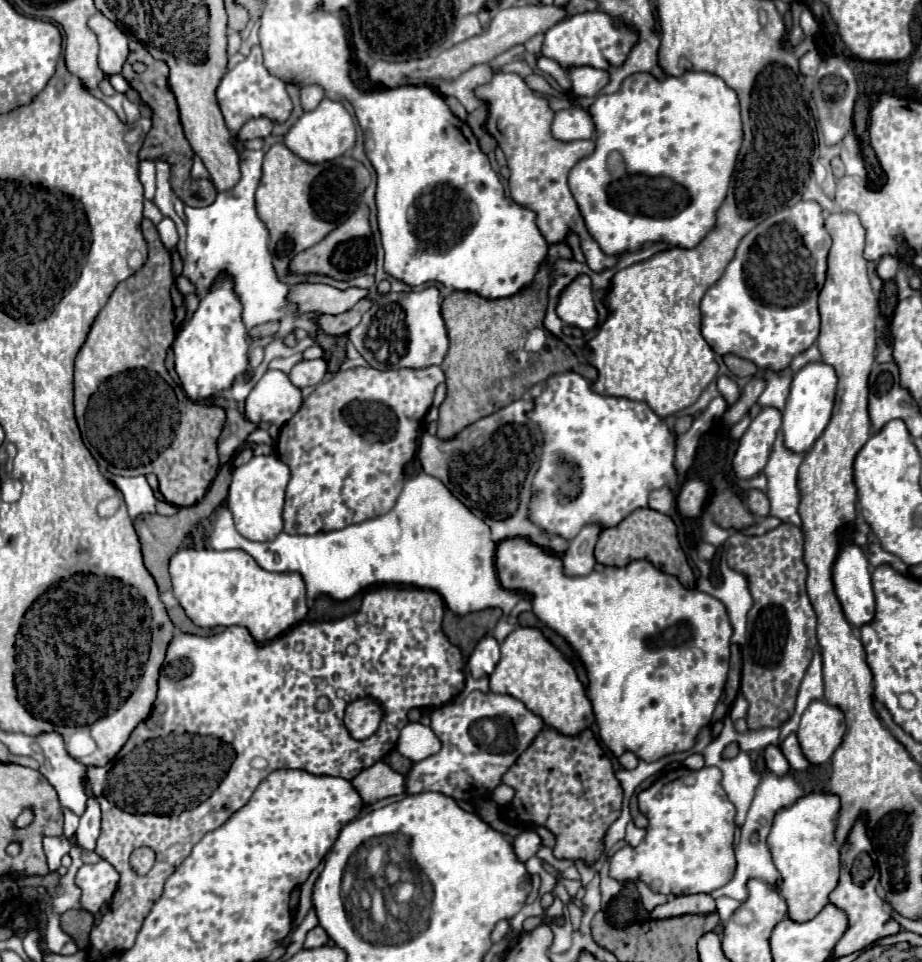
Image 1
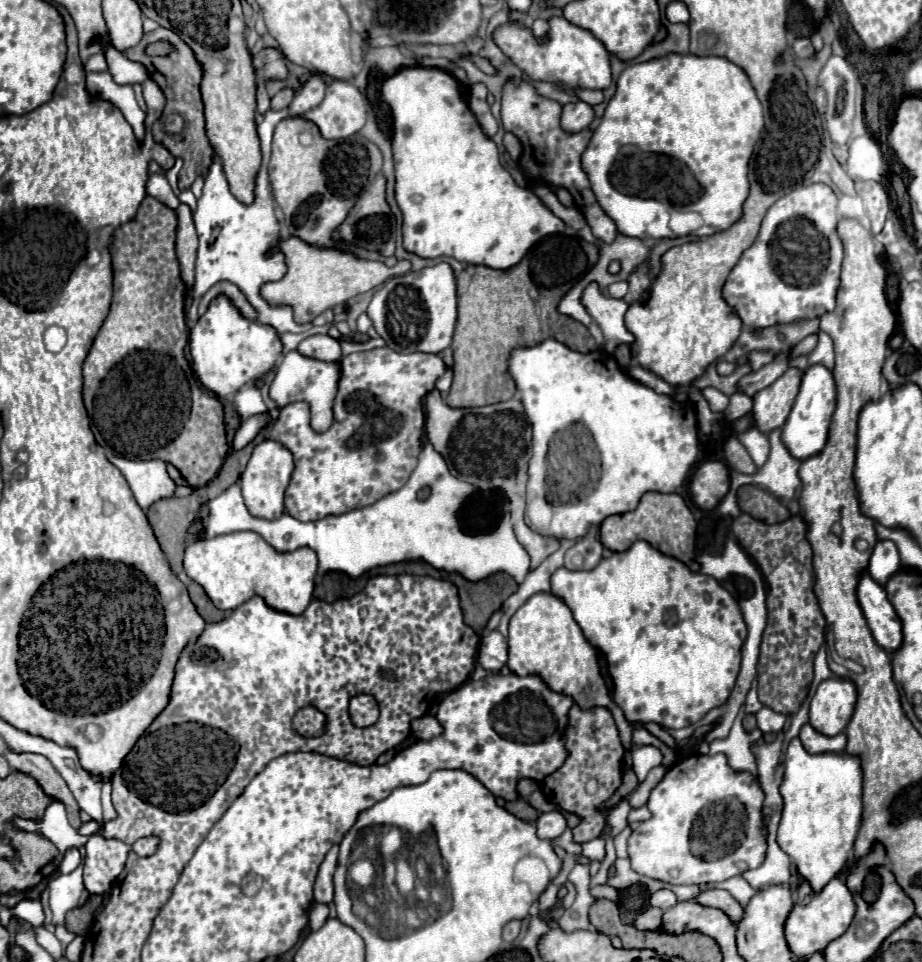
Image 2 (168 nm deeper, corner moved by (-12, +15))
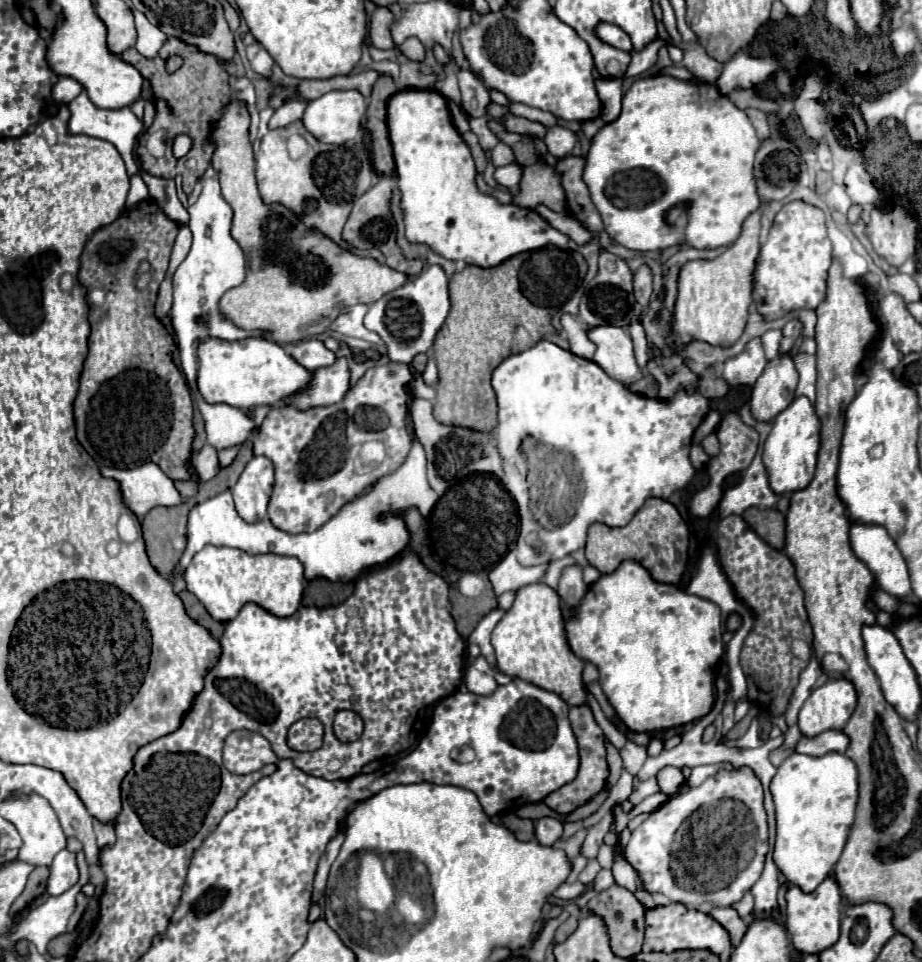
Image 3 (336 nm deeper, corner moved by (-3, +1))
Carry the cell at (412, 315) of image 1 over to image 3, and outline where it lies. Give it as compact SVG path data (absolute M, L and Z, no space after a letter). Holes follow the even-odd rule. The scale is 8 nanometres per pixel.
M431 266L413 282L403 284L401 288L385 294L369 306L365 314L365 328L375 332L387 348L387 358L391 362L411 364L417 354L427 354L433 348L435 336L441 330L449 314L449 292L447 276L441 266Z

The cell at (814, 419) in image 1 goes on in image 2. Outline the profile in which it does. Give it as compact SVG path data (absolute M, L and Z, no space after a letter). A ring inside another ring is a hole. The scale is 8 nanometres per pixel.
M810 366L804 372L800 392L792 404L790 416L782 426L782 442L796 460L806 460L824 448L834 408L836 408L836 386L832 372L826 370L824 366Z

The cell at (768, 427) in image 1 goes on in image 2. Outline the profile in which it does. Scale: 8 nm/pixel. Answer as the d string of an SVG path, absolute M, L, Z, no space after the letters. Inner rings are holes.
M788 368L776 382L754 394L752 412L756 426L764 434L768 434L774 428L780 428L788 418L792 400L796 398L796 392L800 388L800 376L800 368Z

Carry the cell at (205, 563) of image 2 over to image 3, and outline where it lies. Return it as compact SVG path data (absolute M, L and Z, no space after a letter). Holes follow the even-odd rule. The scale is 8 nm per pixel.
M205 546L185 570L187 590L199 598L205 610L217 622L233 620L239 610L255 602L267 612L287 618L295 614L301 604L305 578L303 578L303 564L291 556L275 556L275 554L247 554L237 548L217 548Z

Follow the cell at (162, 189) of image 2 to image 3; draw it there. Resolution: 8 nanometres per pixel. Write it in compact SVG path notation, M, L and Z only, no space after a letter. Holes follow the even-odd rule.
M131 176L131 190L127 196L127 208L133 210L139 202L149 198L149 188L147 184L141 180L141 176Z

